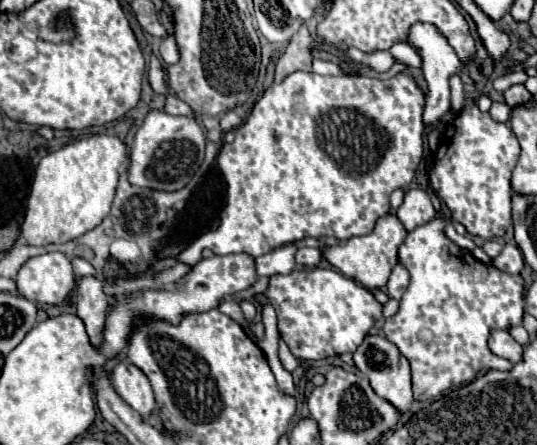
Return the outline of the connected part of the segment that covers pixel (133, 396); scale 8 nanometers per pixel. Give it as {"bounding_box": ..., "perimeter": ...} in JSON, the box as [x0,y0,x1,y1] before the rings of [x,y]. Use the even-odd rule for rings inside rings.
{"bounding_box":[112,361,156,419],"perimeter":[[[120,361],[112,371],[112,383],[118,395],[136,409],[144,419],[150,417],[152,409],[156,407],[152,387],[144,371],[140,371],[136,365],[128,361]]]}

